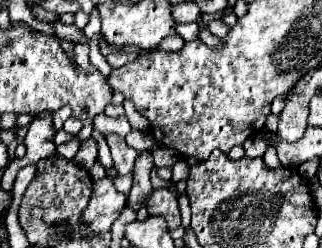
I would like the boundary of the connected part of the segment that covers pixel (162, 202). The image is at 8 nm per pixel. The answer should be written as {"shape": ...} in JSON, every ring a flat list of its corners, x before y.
{"shape":[[160,188,154,190,152,196,146,202,146,210,150,216,164,216,168,222,168,228,174,230,180,226,180,208,178,208,178,200,172,194,172,190,168,188]]}

